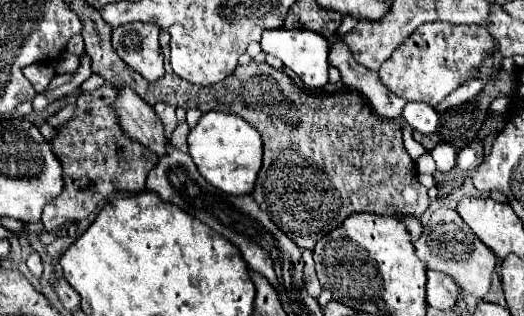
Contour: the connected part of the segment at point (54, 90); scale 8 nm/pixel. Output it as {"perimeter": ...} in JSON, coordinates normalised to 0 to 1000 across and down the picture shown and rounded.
{"perimeter":[[[162,168],[162,174],[155,180],[155,212],[151,212],[139,237],[128,237],[128,231],[105,237],[105,244],[97,250],[90,288],[67,301],[67,313],[63,313],[63,351],[74,358],[74,351],[82,351],[86,339],[94,339],[97,326],[139,301],[139,294],[155,275],[155,263],[158,263],[162,250],[170,250],[170,244],[174,244],[174,206],[170,206],[166,168]]]}

